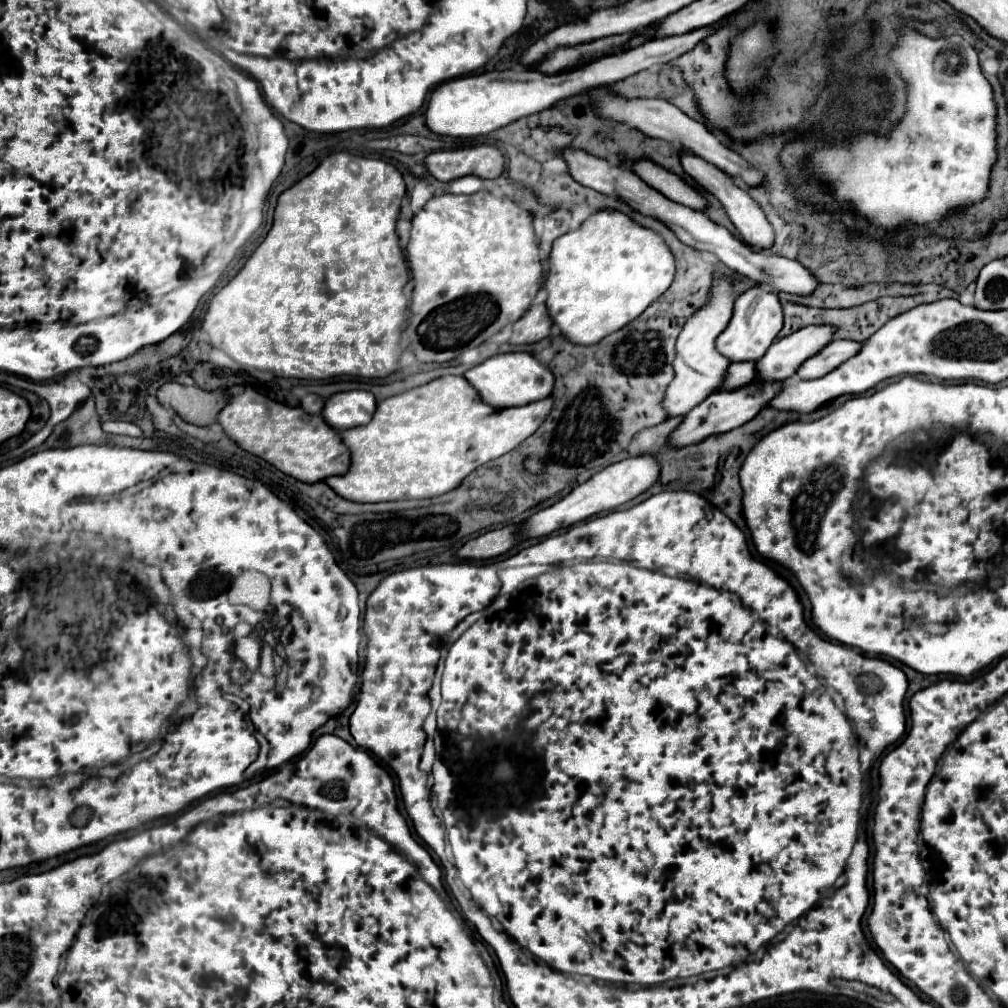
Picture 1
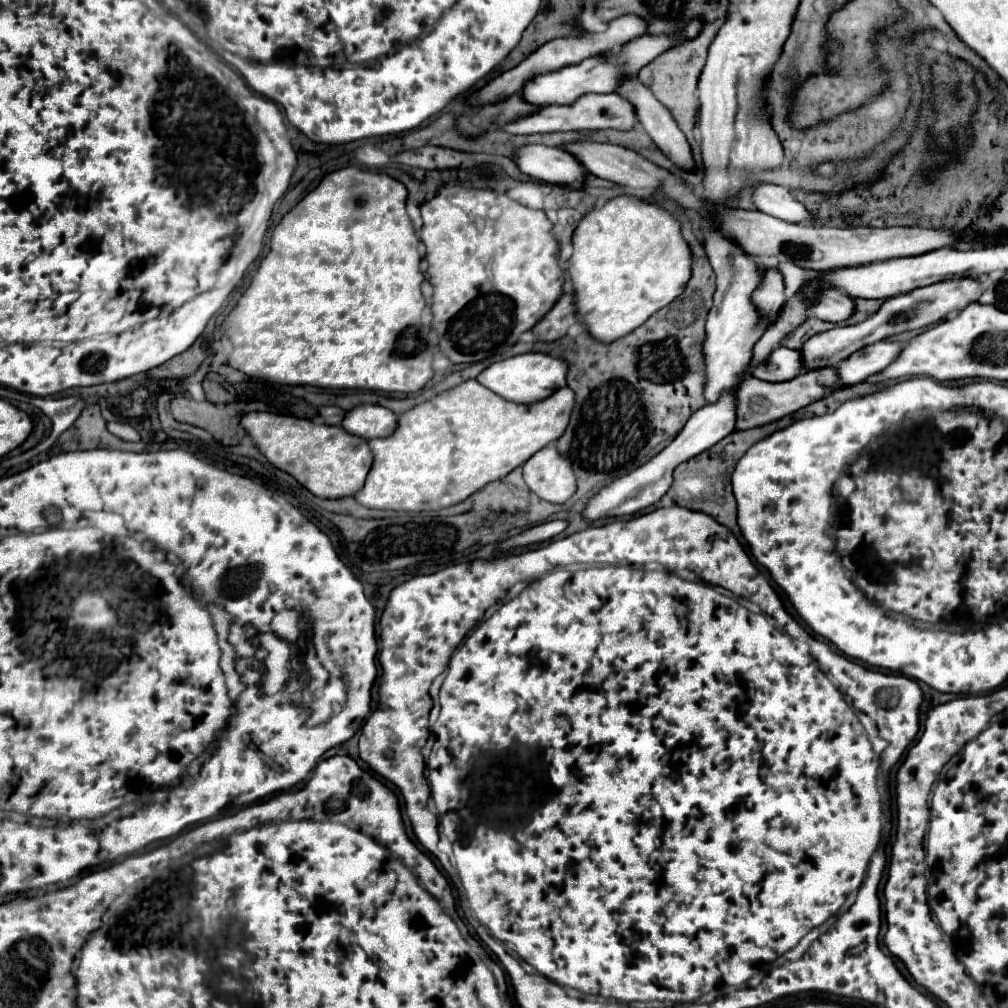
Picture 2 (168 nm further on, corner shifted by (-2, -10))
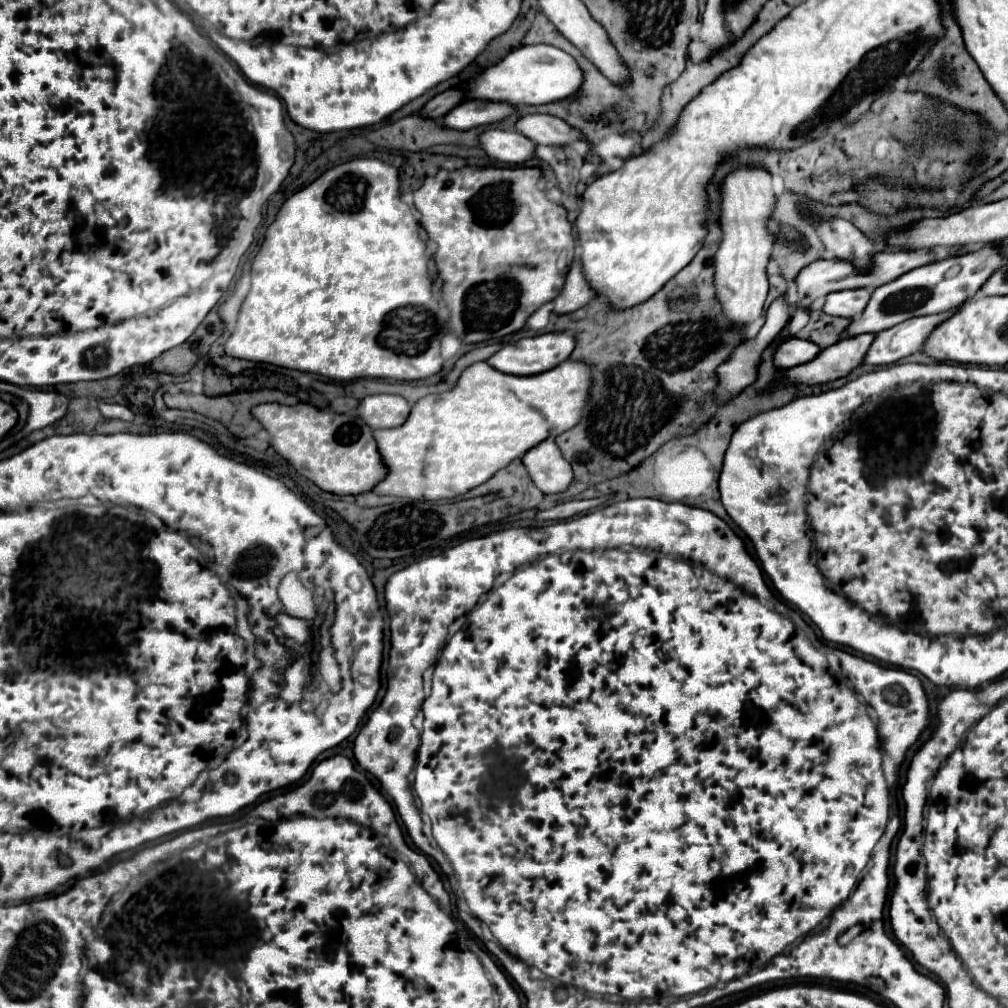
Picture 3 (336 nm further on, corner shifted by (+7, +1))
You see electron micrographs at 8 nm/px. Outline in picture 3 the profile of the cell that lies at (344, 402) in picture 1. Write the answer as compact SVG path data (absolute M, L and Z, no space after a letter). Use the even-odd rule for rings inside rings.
M376 394L376 396L366 396L364 400L360 400L356 412L372 430L394 428L408 418L410 404L402 396Z

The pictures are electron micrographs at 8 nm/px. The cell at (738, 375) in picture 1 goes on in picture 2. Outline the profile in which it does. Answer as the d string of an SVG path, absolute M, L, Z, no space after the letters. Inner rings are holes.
M779 347L777 351L771 353L767 363L759 365L753 371L753 377L763 379L763 381L789 381L797 377L803 369L803 357L799 351Z

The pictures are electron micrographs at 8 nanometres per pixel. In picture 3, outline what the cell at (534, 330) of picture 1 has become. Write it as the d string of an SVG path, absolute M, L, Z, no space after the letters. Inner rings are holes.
M574 260L560 294L552 302L552 312L570 314L570 312L582 308L592 296L596 296L596 294L592 294L592 288L586 284L586 280L580 272L580 264Z

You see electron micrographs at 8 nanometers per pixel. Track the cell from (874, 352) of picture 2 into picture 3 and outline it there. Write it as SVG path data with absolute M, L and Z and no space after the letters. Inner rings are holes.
M952 312L936 314L936 316L922 316L914 320L906 320L902 324L896 324L888 330L882 330L876 334L874 342L868 348L868 354L864 356L864 364L894 364L904 356L910 356L918 352L932 328L952 316Z

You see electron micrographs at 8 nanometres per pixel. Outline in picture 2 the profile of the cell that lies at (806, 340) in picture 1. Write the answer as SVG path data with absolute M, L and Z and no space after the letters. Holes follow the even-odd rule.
M961 277L961 279L951 279L951 281L941 281L933 283L929 287L917 287L905 295L897 295L887 299L877 313L873 313L869 319L851 325L851 327L835 327L825 333L813 335L805 347L801 349L805 357L805 371L809 369L819 369L819 367L837 367L843 359L853 355L855 351L863 349L865 345L873 345L877 341L883 341L887 337L905 333L905 331L915 331L915 329L925 329L941 319L947 319L949 313L957 313L965 309L967 305L975 303L983 293L981 281L973 277Z

